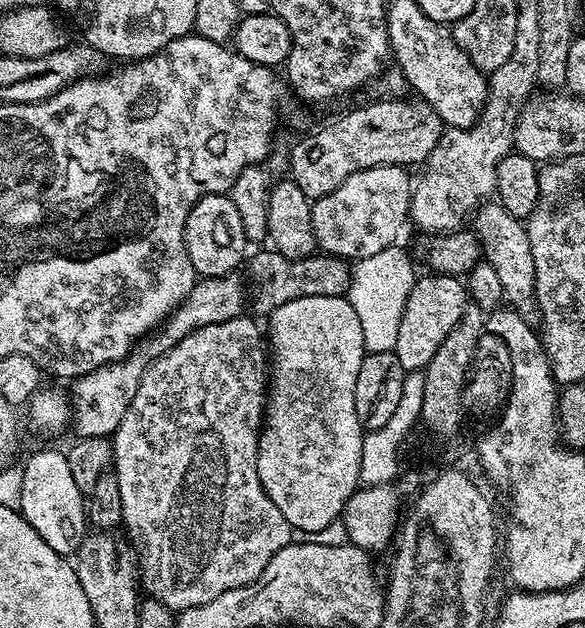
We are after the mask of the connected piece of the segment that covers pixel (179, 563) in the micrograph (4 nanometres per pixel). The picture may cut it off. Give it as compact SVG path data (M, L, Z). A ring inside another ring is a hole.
M244 314L229 322L201 326L181 338L164 356L157 357L147 365L141 378L141 386L137 386L137 394L133 394L133 402L129 402L129 410L125 410L125 418L121 418L121 426L117 426L113 437L113 477L120 487L123 511L121 524L123 528L127 527L128 537L136 536L139 539L137 568L141 573L142 587L147 587L150 597L172 610L205 606L205 602L213 602L213 598L225 594L225 590L256 583L262 577L265 566L269 566L269 558L273 558L277 550L293 540L291 524L285 522L285 514L281 514L281 510L273 506L273 500L265 494L257 474L259 429L263 422L265 397L269 387L269 352L265 347L264 329L259 329L250 318L252 319L250 315Z

